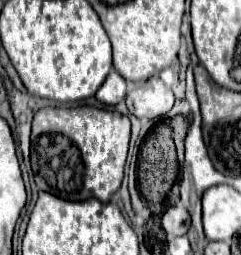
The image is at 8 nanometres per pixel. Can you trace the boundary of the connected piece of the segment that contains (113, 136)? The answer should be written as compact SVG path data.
M91 105L41 109L33 117L31 131L31 167L37 187L67 201L95 197L107 203L123 181L129 135L129 117L119 111Z

